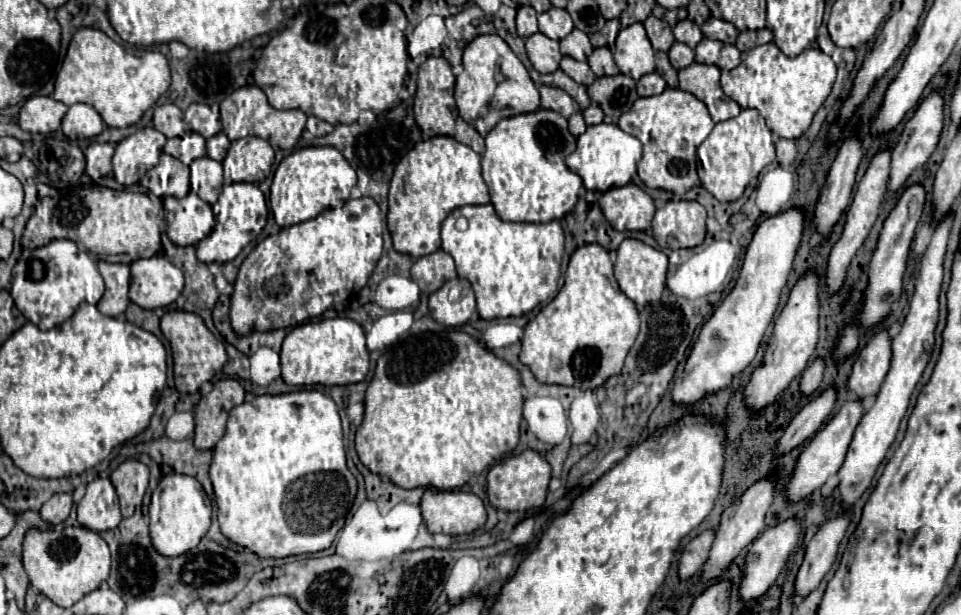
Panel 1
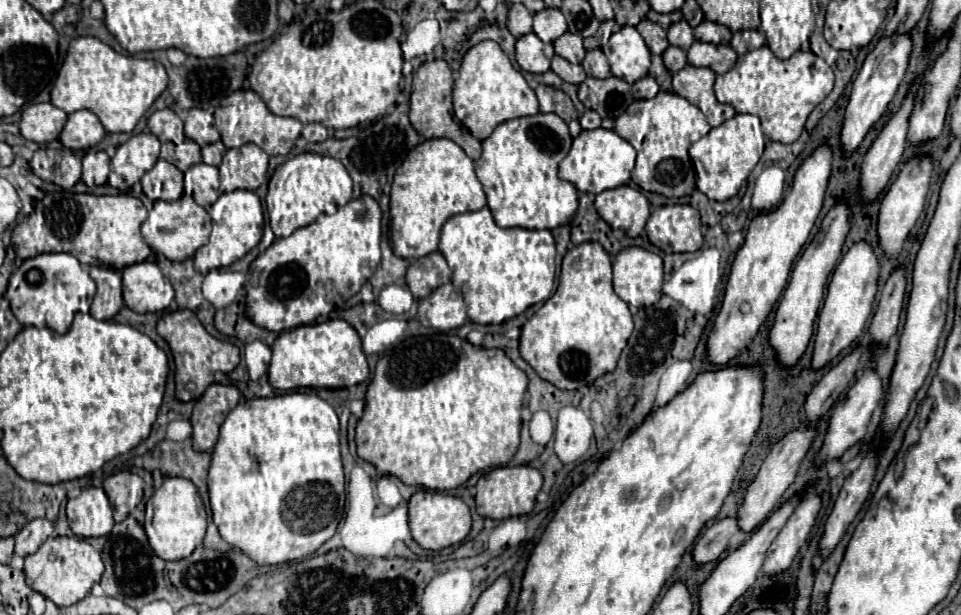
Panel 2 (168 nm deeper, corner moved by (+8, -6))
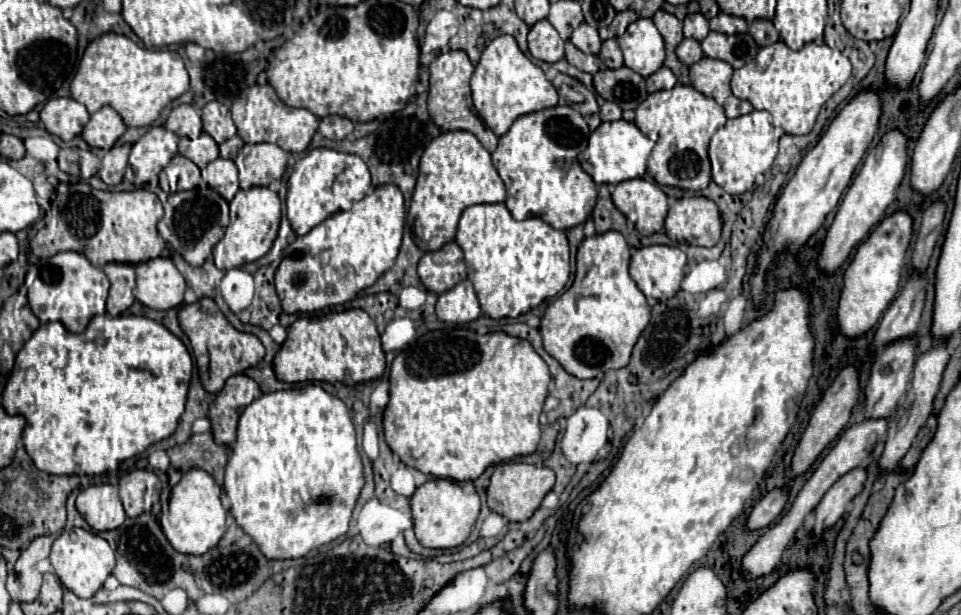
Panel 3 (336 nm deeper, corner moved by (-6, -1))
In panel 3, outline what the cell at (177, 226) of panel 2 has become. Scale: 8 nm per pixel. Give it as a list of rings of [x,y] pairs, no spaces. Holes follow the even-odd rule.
[[[202,186],[168,196],[164,204],[164,218],[158,222],[158,232],[168,242],[168,246],[174,248],[188,264],[202,266],[202,262],[212,254],[216,242],[224,236],[226,226],[228,202],[210,186]]]

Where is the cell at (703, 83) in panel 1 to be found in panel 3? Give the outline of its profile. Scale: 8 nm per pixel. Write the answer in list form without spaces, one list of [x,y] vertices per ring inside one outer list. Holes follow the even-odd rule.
[[[704,56],[702,60],[690,66],[692,86],[698,92],[714,98],[726,110],[728,118],[736,118],[740,116],[740,108],[738,108],[740,100],[730,90],[730,76],[732,76],[732,66],[722,60]]]

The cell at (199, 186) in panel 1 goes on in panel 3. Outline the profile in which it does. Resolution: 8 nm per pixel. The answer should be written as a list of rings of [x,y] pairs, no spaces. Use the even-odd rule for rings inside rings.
[[[218,158],[206,166],[206,182],[222,194],[224,200],[232,200],[238,192],[238,170],[232,160]]]

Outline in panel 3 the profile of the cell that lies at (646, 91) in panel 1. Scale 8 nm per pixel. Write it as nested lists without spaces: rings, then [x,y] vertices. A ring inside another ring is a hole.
[[[662,66],[660,70],[656,70],[652,76],[648,76],[648,92],[658,92],[658,90],[670,90],[676,84],[676,76],[672,74],[670,68]]]

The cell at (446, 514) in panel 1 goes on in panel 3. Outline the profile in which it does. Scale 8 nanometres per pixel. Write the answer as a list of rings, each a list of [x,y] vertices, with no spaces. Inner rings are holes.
[[[428,480],[418,486],[410,498],[410,508],[414,514],[414,532],[422,546],[426,548],[456,548],[466,542],[472,526],[480,514],[480,498],[474,490],[466,490],[462,484],[452,480]]]

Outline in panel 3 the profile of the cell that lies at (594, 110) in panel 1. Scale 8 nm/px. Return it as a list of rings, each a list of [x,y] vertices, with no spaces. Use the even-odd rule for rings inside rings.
[[[604,102],[602,106],[600,106],[600,118],[606,122],[612,122],[612,120],[620,120],[622,118],[622,110],[620,110],[620,106],[618,104],[614,104],[614,102]]]

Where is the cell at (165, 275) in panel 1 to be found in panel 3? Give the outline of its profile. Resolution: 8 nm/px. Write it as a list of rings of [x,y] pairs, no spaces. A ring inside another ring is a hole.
[[[154,258],[136,266],[136,298],[156,310],[182,304],[186,282],[170,258]]]

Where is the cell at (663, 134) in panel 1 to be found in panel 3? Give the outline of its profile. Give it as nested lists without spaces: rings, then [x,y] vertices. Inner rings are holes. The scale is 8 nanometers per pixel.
[[[676,84],[672,90],[650,94],[638,108],[634,124],[640,130],[656,130],[658,140],[648,160],[648,174],[664,186],[676,186],[684,190],[704,190],[710,184],[710,160],[708,142],[712,134],[726,124],[722,106],[694,90],[692,86]]]

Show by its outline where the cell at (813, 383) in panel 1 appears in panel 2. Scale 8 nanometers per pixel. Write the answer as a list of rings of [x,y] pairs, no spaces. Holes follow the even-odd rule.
[[[866,241],[854,243],[842,257],[842,261],[836,265],[828,285],[824,307],[820,309],[818,315],[818,333],[814,339],[814,357],[812,357],[814,369],[820,369],[826,363],[830,363],[842,349],[850,347],[852,341],[862,333],[866,319],[872,313],[878,287],[878,273],[880,273],[878,257]]]

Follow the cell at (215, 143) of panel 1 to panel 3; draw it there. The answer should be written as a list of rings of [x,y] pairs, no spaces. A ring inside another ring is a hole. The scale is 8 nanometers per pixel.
[[[234,136],[234,138],[230,138],[230,140],[226,140],[226,142],[220,144],[220,156],[228,158],[228,160],[234,160],[238,156],[238,152],[242,150],[242,146],[244,146],[242,138]]]

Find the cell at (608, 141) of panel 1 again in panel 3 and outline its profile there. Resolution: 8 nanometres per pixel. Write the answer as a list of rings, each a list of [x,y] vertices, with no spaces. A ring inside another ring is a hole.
[[[616,120],[602,122],[588,140],[588,148],[578,154],[578,162],[596,184],[620,184],[624,180],[640,178],[646,174],[646,162],[654,148],[654,142],[646,138],[632,122]]]

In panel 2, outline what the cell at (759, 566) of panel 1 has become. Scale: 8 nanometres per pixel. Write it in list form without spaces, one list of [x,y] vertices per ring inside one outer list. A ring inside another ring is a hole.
[[[808,495],[800,503],[800,507],[792,513],[788,523],[784,525],[784,529],[778,533],[772,547],[768,549],[768,557],[762,569],[764,575],[776,575],[790,567],[798,549],[806,543],[820,513],[820,507],[822,507],[822,497],[818,495]]]

